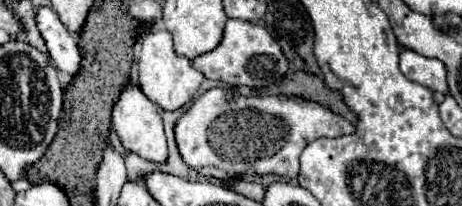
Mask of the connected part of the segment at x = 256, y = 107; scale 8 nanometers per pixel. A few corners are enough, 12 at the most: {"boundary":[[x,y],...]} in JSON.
{"boundary":[[214,87],[176,123],[206,177],[298,177],[302,149],[354,133],[328,107]]}

